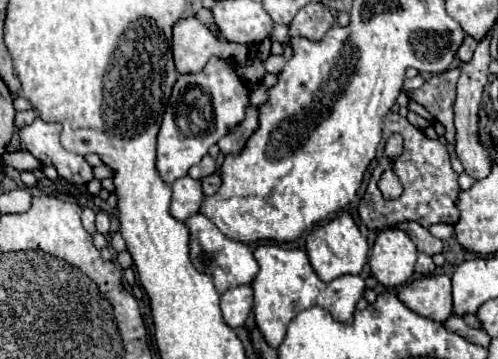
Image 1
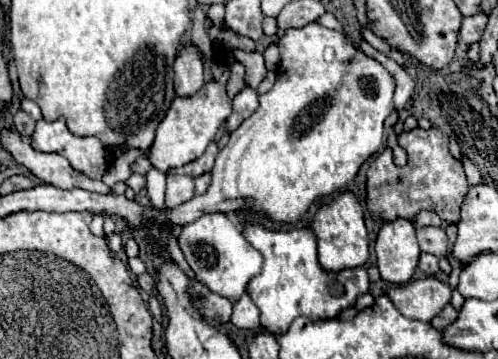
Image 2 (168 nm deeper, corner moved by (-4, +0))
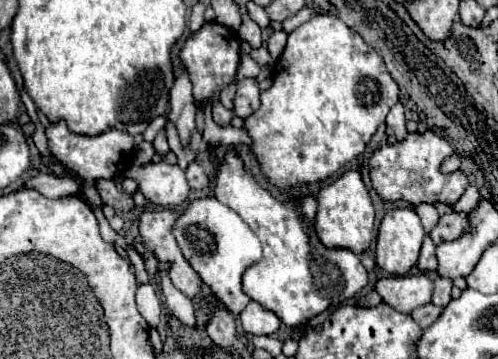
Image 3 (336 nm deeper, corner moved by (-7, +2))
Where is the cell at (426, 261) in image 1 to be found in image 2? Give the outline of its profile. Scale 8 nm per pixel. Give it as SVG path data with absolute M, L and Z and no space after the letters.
M420 253L420 261L418 261L418 269L424 271L426 275L434 275L440 271L438 267L438 257L430 255L430 253Z

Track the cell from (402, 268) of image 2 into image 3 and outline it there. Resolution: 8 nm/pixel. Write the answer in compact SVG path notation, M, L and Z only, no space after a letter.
M411 207L387 211L377 235L377 265L391 275L407 275L419 259L425 231Z

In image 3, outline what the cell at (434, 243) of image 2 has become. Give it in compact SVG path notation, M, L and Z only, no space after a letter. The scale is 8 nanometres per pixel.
M447 213L439 219L435 229L429 233L435 245L441 241L455 241L467 227L467 215L457 215L457 213Z

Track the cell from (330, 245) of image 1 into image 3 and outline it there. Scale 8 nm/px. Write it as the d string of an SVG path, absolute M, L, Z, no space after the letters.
M347 171L337 181L323 187L317 195L317 217L315 231L319 241L329 249L351 249L355 255L363 255L373 239L373 203L367 187L357 171Z

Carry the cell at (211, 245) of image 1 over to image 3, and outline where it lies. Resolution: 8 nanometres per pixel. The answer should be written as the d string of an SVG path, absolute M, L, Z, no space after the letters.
M213 197L193 201L173 225L173 235L183 251L187 263L195 269L201 281L213 291L213 295L233 313L239 315L251 301L241 289L241 277L247 267L255 265L263 257L263 249L255 233L241 217L227 205Z

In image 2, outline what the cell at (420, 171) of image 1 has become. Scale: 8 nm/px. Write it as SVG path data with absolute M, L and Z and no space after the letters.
M416 127L414 131L400 133L398 145L408 153L408 163L404 167L396 167L392 163L392 149L388 147L368 167L368 177L376 179L368 185L368 209L382 221L394 221L400 217L412 221L418 211L430 209L446 223L458 223L460 205L468 193L468 181L462 163L448 151L448 137L436 127L430 127L428 131Z

